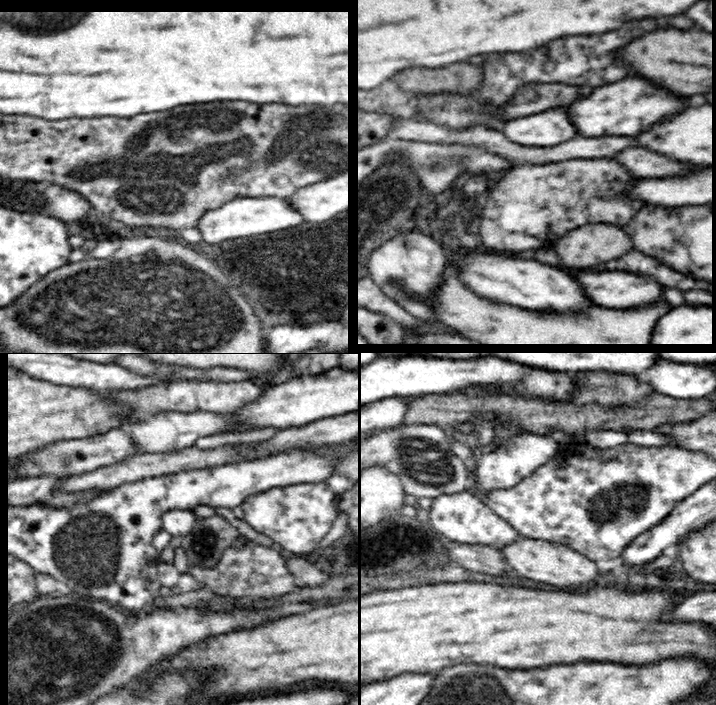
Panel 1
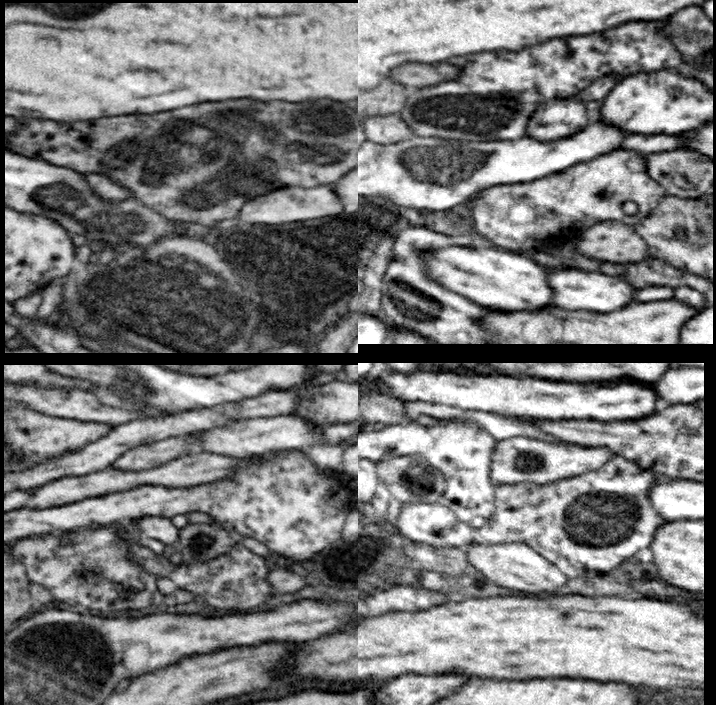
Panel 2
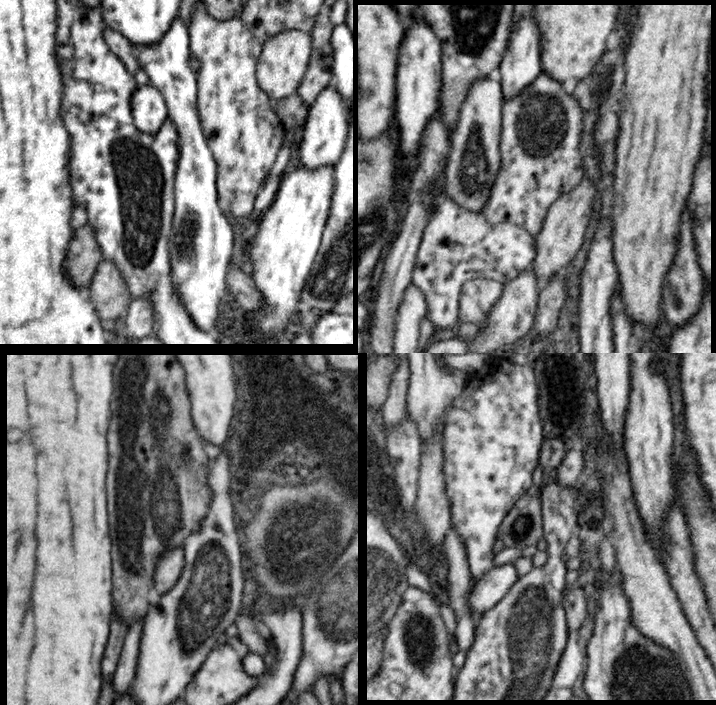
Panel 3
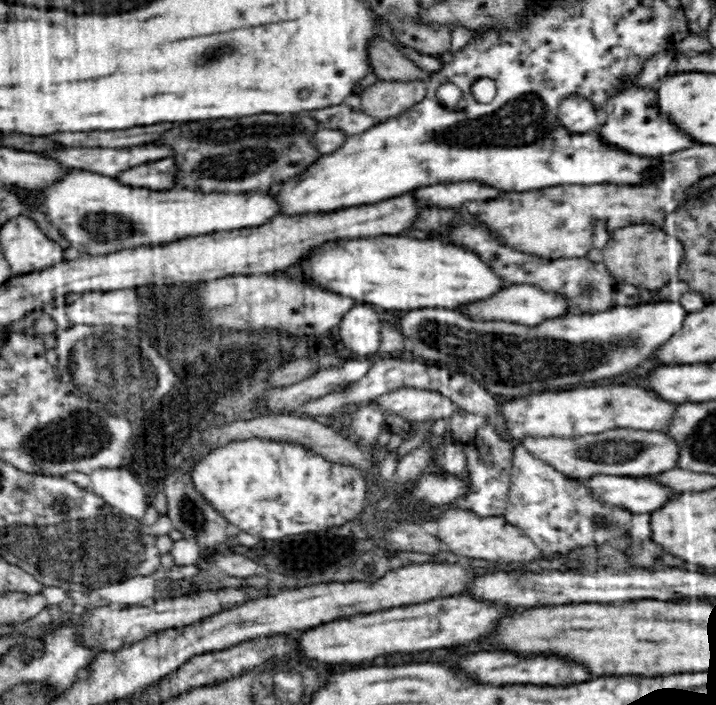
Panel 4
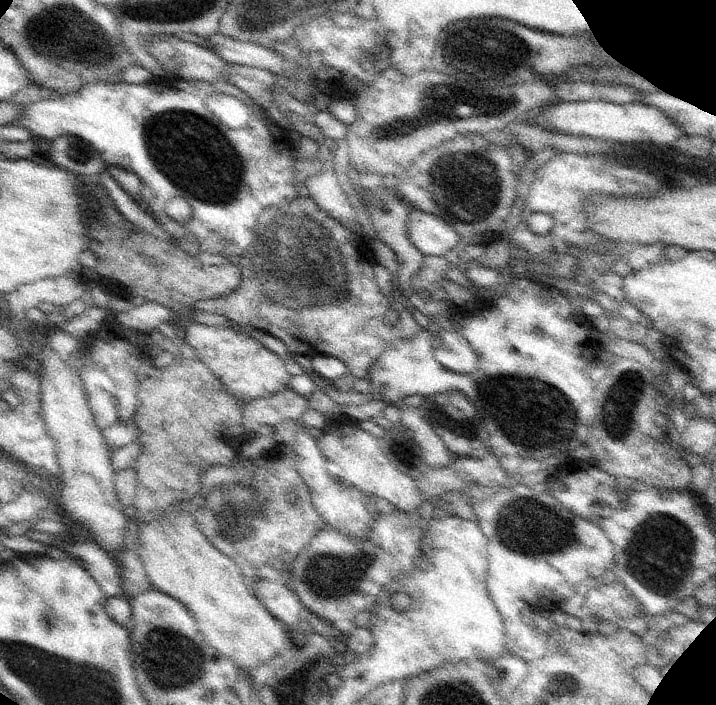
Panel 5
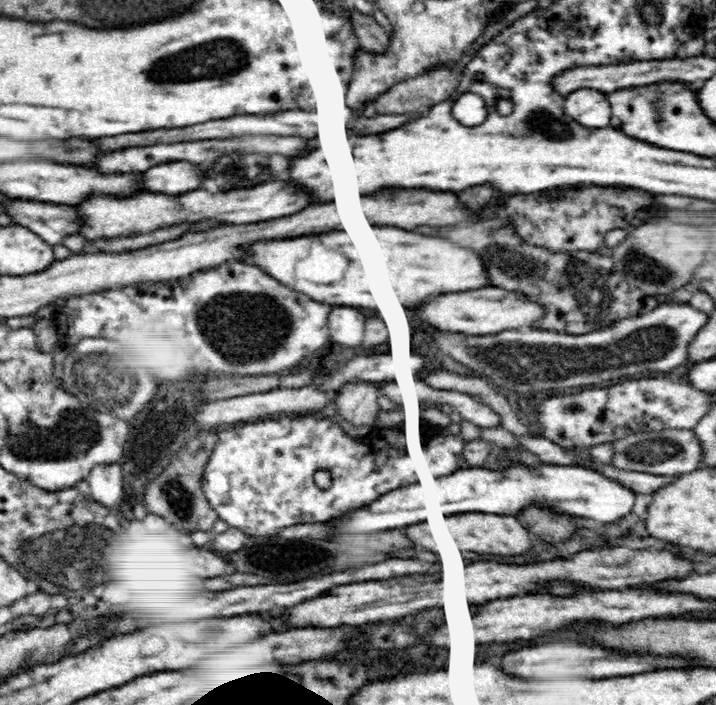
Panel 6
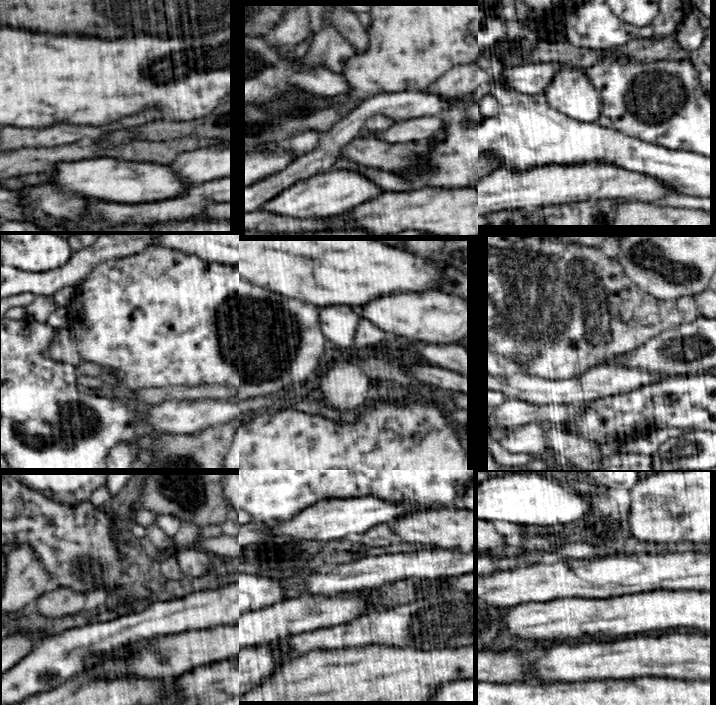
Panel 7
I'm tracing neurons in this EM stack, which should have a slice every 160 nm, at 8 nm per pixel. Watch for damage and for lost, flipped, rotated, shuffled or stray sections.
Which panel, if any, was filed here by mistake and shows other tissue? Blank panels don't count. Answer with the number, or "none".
5

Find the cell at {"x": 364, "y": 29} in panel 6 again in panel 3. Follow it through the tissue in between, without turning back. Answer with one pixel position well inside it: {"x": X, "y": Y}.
{"x": 84, "y": 252}

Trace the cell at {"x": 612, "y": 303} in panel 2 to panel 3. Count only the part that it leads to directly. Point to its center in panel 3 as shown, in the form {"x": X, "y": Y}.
{"x": 325, "y": 134}

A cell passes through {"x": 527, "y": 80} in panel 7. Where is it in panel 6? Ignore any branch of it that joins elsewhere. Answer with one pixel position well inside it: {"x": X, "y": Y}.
{"x": 612, "y": 78}

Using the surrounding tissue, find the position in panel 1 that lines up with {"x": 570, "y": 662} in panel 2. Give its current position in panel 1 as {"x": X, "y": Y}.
{"x": 586, "y": 652}

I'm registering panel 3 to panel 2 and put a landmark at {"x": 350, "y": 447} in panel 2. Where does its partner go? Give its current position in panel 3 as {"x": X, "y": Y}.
{"x": 448, "y": 368}

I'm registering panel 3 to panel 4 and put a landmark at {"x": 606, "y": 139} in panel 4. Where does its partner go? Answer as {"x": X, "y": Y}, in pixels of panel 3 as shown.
{"x": 167, "y": 74}

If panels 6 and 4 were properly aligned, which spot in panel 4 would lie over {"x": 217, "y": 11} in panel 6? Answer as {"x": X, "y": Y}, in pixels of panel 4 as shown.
{"x": 231, "y": 8}

